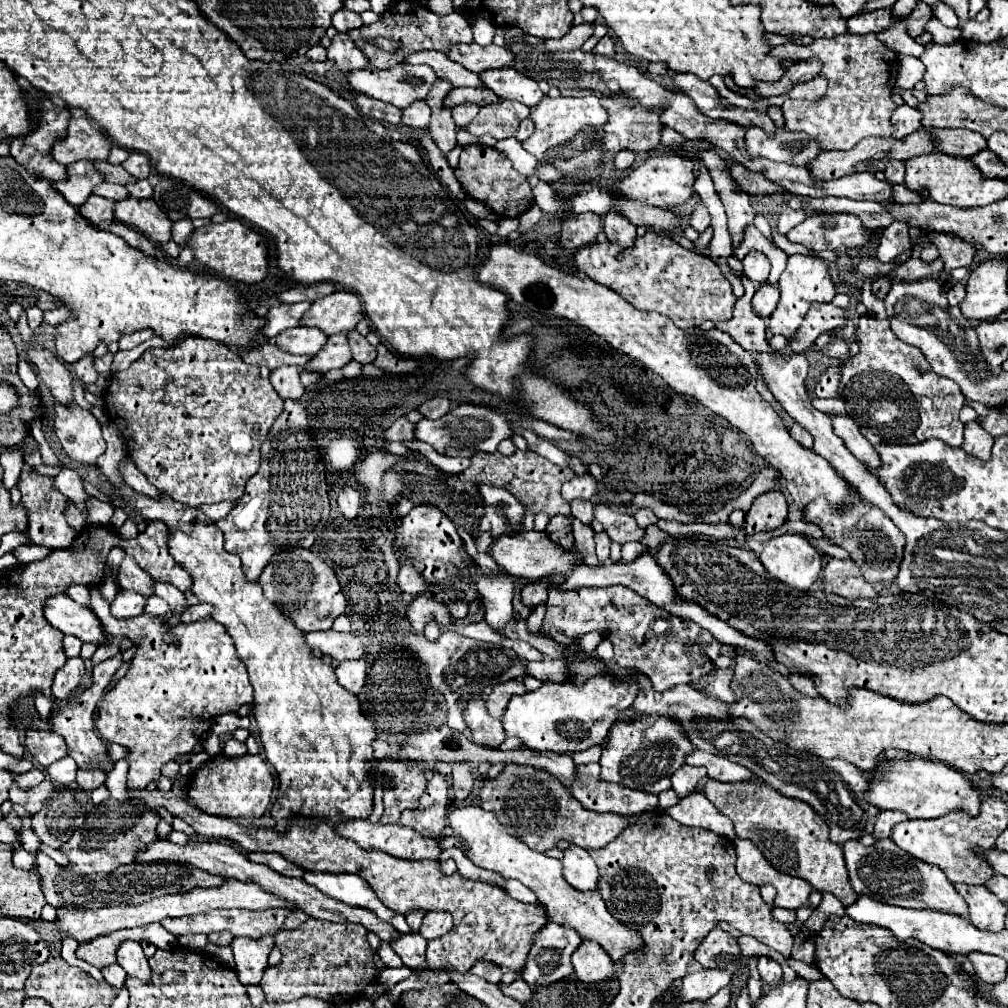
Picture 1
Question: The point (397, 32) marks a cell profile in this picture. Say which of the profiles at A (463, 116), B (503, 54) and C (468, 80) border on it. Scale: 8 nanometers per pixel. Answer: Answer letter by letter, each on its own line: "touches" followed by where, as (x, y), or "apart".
A: apart
B: touches (458, 42)
C: touches (421, 50)

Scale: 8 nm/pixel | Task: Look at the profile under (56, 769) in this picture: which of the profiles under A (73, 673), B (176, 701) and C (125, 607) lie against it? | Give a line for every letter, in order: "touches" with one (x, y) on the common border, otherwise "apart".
A: apart
B: apart
C: apart

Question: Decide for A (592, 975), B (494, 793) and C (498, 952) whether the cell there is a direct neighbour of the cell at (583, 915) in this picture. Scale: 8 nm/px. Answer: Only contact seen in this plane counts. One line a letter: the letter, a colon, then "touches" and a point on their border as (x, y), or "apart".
A: touches (602, 948)
B: touches (508, 832)
C: touches (544, 910)

